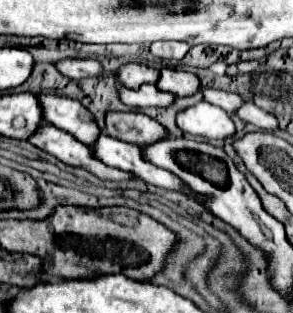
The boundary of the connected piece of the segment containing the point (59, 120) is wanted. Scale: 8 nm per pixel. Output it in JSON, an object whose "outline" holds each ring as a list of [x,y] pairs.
{"outline":[[[36,95],[42,107],[42,119],[66,133],[70,133],[80,143],[90,143],[94,135],[98,135],[98,125],[86,107],[80,101],[60,95]]]}

